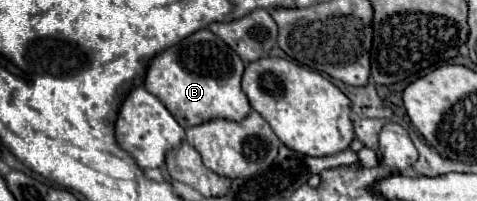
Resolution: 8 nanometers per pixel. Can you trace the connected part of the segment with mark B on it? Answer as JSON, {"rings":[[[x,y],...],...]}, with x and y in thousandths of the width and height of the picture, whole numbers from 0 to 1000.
{"rings":[[[428,139],[331,269],[310,338],[302,438],[340,498],[382,637],[415,627],[453,587],[499,607],[528,547],[503,438],[507,358],[512,318],[503,279],[474,209]]]}

